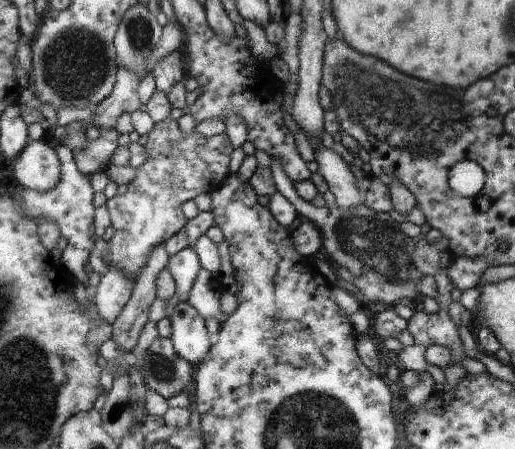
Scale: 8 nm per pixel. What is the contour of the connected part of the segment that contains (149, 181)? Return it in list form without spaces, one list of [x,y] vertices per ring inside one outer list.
[[[169,116],[154,124],[148,134],[147,143],[144,145],[146,148],[145,162],[136,168],[135,178],[127,185],[127,192],[116,194],[106,201],[111,226],[115,229],[115,233],[111,240],[108,240],[102,258],[108,263],[108,266],[123,269],[129,277],[135,277],[135,282],[139,273],[144,270],[145,262],[147,262],[149,254],[153,252],[153,248],[167,239],[171,239],[176,232],[183,230],[186,226],[187,219],[181,211],[183,203],[194,199],[198,194],[216,191],[229,175],[230,156],[234,149],[227,134],[213,137],[204,137],[197,131],[191,135],[183,134],[179,130],[177,121]]]

